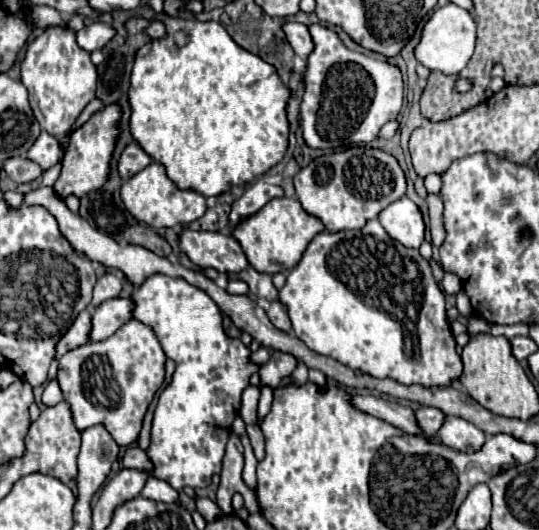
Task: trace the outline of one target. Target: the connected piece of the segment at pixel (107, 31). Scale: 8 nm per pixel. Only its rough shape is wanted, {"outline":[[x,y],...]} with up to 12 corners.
{"outline":[[100,20],[76,32],[86,52],[102,48],[116,30]]}

